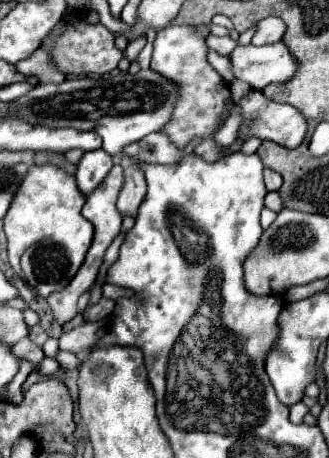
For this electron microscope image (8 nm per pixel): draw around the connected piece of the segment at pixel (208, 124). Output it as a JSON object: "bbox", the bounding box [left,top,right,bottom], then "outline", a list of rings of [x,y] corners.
{"bbox":[151,25,231,163],"outline":[[[175,25],[167,31],[157,33],[153,41],[151,69],[165,79],[171,79],[179,89],[179,99],[175,103],[171,119],[161,129],[161,133],[165,133],[177,149],[187,147],[193,139],[199,139],[201,143],[195,147],[193,153],[213,163],[223,159],[223,147],[213,139],[213,135],[227,117],[227,103],[231,99],[231,91],[229,83],[225,83],[225,79],[209,65],[207,51],[209,49],[205,45],[205,39],[195,27]]]}

